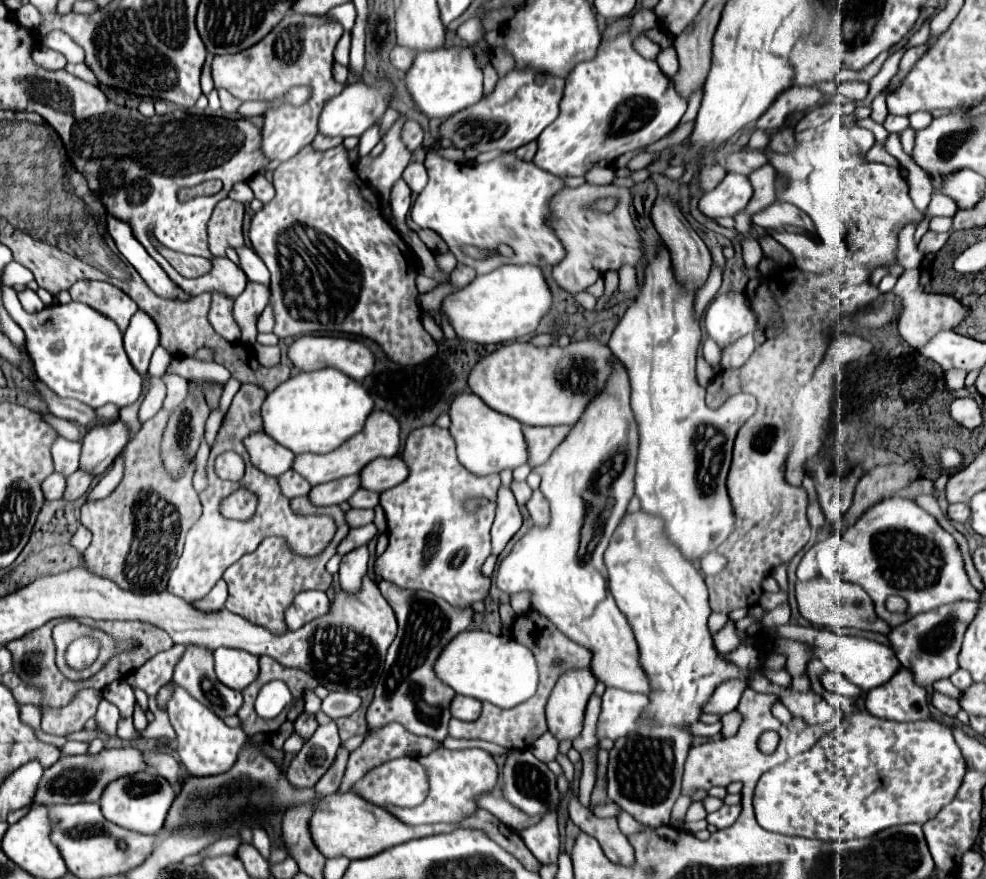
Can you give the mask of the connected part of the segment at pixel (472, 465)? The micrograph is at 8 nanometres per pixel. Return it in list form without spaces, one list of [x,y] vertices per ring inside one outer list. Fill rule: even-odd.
[[[461,394],[451,404],[451,428],[457,442],[457,458],[459,462],[477,476],[501,474],[503,470],[515,470],[527,464],[527,440],[523,436],[523,424],[505,416],[493,408],[489,408],[479,396],[475,394]]]

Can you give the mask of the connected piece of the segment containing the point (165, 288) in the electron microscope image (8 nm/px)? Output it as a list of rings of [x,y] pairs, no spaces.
[[[107,216],[107,230],[109,236],[115,240],[119,252],[127,258],[127,262],[141,274],[141,278],[149,284],[149,288],[161,296],[161,298],[189,298],[187,294],[183,294],[175,284],[171,284],[171,280],[167,278],[167,274],[159,268],[159,264],[145,252],[145,248],[135,240],[131,226],[127,226],[127,222],[117,220],[113,216]]]

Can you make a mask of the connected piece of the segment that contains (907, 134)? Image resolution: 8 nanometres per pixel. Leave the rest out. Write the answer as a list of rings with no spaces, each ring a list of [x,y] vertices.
[[[907,128],[901,132],[901,144],[903,144],[903,150],[911,156],[913,148],[915,148],[915,130],[913,128]]]

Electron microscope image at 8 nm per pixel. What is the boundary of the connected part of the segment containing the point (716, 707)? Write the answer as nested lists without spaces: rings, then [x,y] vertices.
[[[729,680],[725,684],[719,684],[711,696],[711,700],[705,706],[705,712],[713,712],[713,714],[727,714],[731,710],[735,710],[739,706],[739,700],[745,692],[747,684],[741,680]]]

